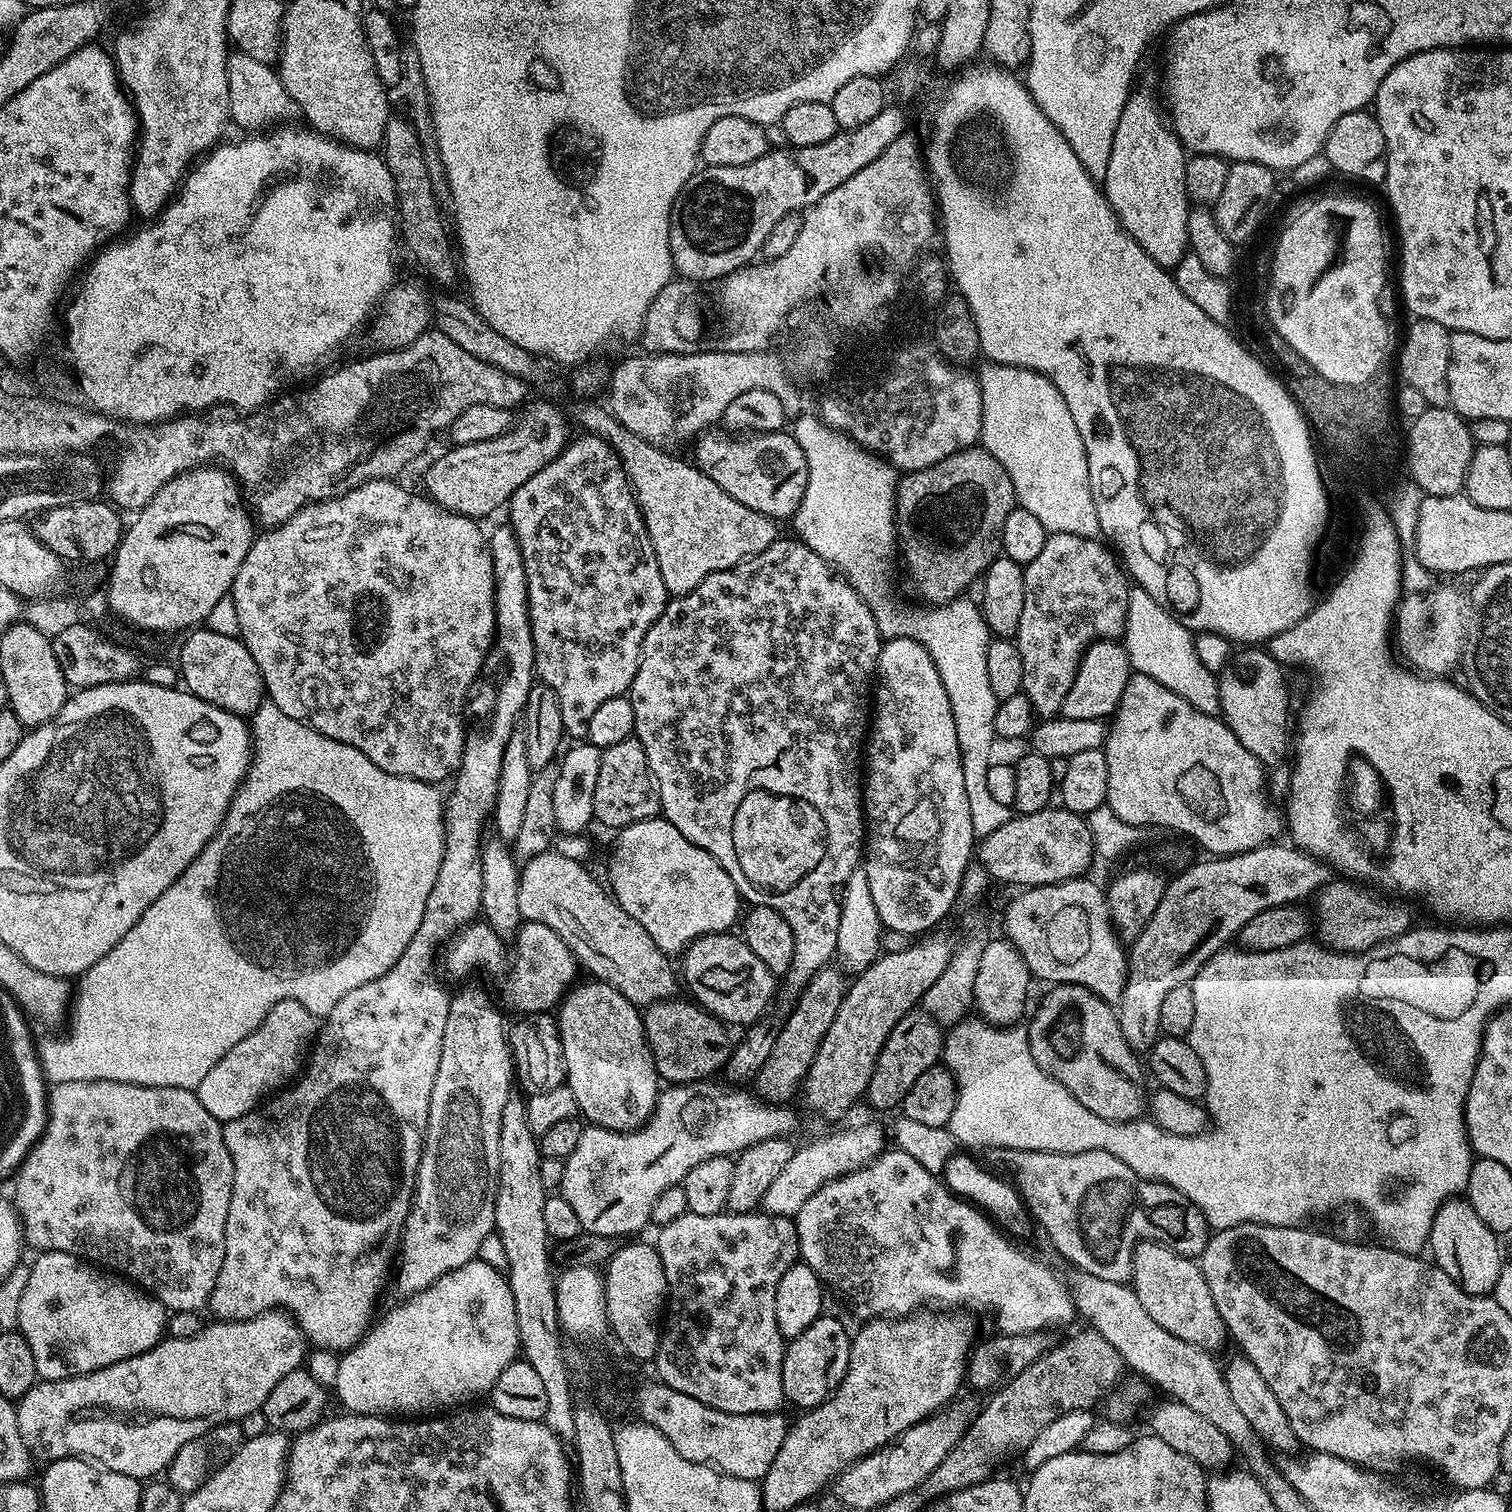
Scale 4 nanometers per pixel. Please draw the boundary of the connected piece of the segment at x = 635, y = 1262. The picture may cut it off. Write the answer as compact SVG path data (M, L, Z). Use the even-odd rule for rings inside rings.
M628 1242L609 1260L606 1270L608 1273L605 1271L602 1276L605 1307L608 1314L624 1314L624 1318L608 1318L611 1335L618 1342L628 1344L628 1348L632 1348L636 1356L649 1356L655 1361L662 1331L662 1313L665 1311L668 1295L666 1270L662 1270L662 1258L651 1243Z

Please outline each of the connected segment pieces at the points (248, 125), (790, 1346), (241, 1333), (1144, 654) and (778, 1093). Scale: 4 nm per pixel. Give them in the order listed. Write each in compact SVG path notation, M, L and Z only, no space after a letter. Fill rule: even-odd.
M236 50L228 57L226 66L228 79L228 110L231 123L245 128L245 133L256 134L259 128L268 128L271 124L280 124L283 120L292 120L298 116L294 98L282 86L280 73L271 64L258 62L258 58L250 58L242 51Z
M821 1314L802 1334L787 1341L782 1362L782 1390L785 1401L797 1404L800 1410L817 1408L835 1392L848 1369L852 1342L850 1332L836 1316Z
M280 1310L263 1312L260 1316L255 1316L249 1320L225 1320L223 1322L212 1322L204 1326L198 1335L184 1338L165 1338L160 1343L155 1344L150 1350L138 1354L134 1358L126 1358L117 1364L106 1366L102 1370L94 1370L87 1376L71 1376L65 1380L40 1380L30 1389L25 1396L20 1397L15 1405L16 1417L18 1418L18 1430L22 1442L26 1442L28 1451L32 1453L37 1461L51 1462L54 1460L65 1460L67 1456L74 1456L91 1460L105 1468L114 1470L118 1474L133 1476L136 1480L144 1482L149 1478L165 1471L171 1461L178 1454L179 1448L184 1443L199 1441L208 1432L221 1427L231 1425L233 1422L240 1422L243 1416L248 1416L251 1412L259 1413L263 1409L266 1398L270 1398L270 1390L278 1386L278 1382L286 1374L297 1371L304 1360L304 1348L306 1349L306 1337L300 1331L300 1325L296 1323L291 1315Z
M1132 590L1128 594L1128 609L1126 610L1126 622L1124 623L1124 635L1122 637L1124 649L1128 651L1128 657L1132 663L1133 673L1152 678L1178 696L1184 698L1194 710L1198 710L1207 716L1216 716L1220 711L1220 699L1216 686L1217 677L1202 666L1202 662L1196 653L1196 644L1193 633L1189 632L1186 626L1182 626L1174 617L1167 612L1150 594L1142 590Z
M829 966L823 968L804 987L804 992L796 999L792 1013L788 1015L778 1034L778 1042L774 1042L774 1050L770 1050L770 1058L766 1058L766 1066L762 1066L755 1078L754 1092L761 1101L784 1106L795 1092L797 1095L801 1091L804 1077L808 1075L814 1062L814 1054L818 1054L818 1046L822 1038L826 1038L830 1022L834 1022L834 1014L838 1014L838 1006L846 991L846 980L843 978L845 979L835 967Z

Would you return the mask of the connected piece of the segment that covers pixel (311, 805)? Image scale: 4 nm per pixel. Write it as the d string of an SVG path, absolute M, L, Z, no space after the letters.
M265 702L250 716L250 763L248 772L236 789L228 813L216 831L216 837L182 870L182 874L147 908L138 922L106 958L102 958L89 972L79 977L80 993L75 993L72 1012L72 1037L48 1040L38 1048L40 1066L53 1085L83 1080L113 1080L159 1088L196 1089L198 1082L206 1078L226 1050L234 1050L242 1038L246 1038L270 1014L270 1010L283 1000L297 1000L318 1018L327 1016L350 990L382 978L402 958L402 950L410 946L410 938L422 922L426 910L426 898L434 890L442 854L444 853L444 807L439 787L405 776L386 774L362 750L346 746L334 738L318 734L308 724L282 714L278 706Z

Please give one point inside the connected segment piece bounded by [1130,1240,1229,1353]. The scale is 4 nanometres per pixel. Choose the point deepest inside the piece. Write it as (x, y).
(1172, 1289)

